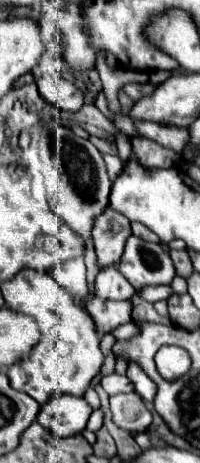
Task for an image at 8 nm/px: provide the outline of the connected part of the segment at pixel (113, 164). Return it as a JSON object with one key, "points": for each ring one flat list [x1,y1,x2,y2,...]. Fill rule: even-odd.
{"points":[[104,154,104,162,106,162,106,168,108,168,108,176,114,180,122,170,120,156,118,154]]}

